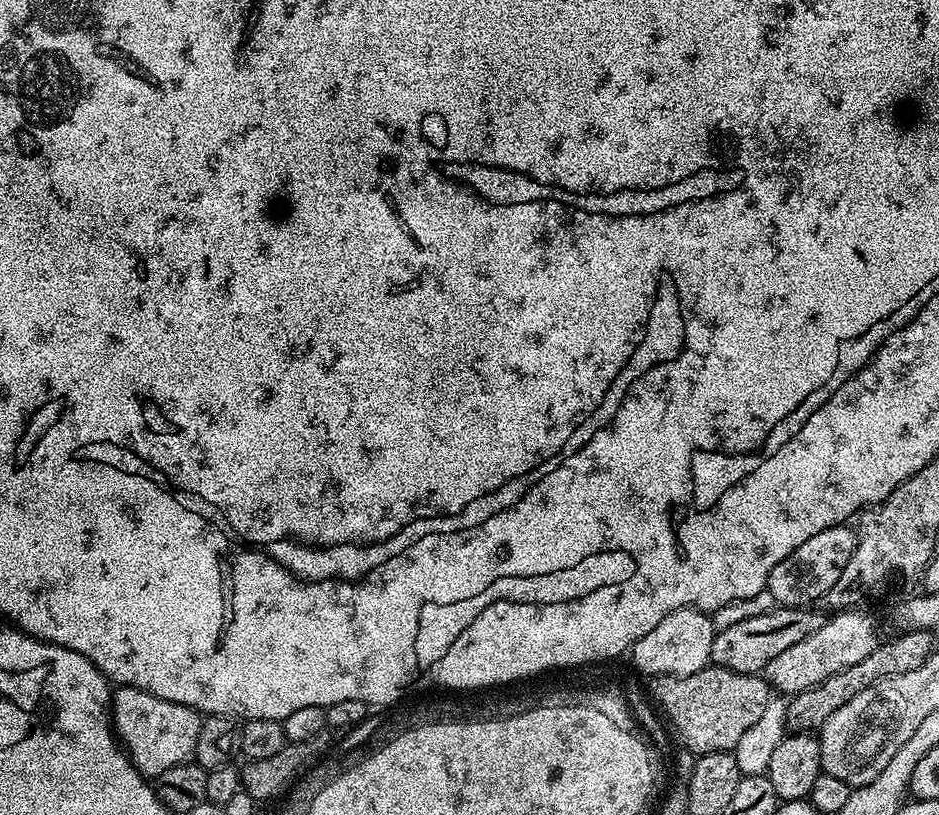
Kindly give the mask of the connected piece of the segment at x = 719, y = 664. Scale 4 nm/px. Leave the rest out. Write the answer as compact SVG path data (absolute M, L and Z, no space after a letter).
M777 606L771 612L760 614L758 618L748 618L729 628L719 629L712 643L711 663L717 668L742 674L763 673L766 665L778 658L782 650L790 650L790 646L802 642L802 638L810 638L810 634L814 634L823 626L825 617L812 611L816 610Z

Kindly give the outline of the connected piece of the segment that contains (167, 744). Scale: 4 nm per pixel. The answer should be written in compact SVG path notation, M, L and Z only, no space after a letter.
M120 686L113 691L110 711L116 739L144 777L155 778L170 766L187 764L195 757L202 716L193 708L158 698L141 688Z

